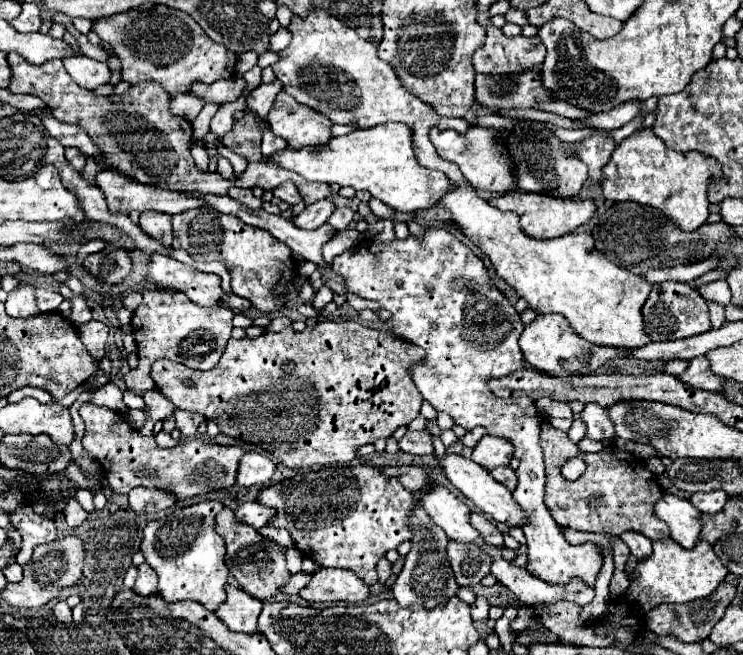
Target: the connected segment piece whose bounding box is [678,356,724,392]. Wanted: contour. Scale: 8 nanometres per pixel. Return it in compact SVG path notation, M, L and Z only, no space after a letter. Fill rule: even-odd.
M698 356L690 360L688 370L678 376L684 384L690 384L692 388L698 390L710 390L710 392L722 392L724 380L722 376L714 376L714 372L710 374L710 362L706 362L706 356Z

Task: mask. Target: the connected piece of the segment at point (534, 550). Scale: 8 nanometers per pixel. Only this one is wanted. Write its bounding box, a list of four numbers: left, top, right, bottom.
[332,228,602,586]

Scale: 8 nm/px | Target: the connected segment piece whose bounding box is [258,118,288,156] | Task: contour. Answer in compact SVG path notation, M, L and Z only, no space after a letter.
M258 118L258 122L262 124L262 130L264 130L264 138L262 138L262 154L264 154L264 156L274 156L276 152L288 148L288 142L282 140L282 138L278 138L278 136L274 136L274 134L268 130L268 124L266 124L264 120Z

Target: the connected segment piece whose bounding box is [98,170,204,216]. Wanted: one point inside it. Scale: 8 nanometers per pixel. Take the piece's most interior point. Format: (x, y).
(122, 194)

